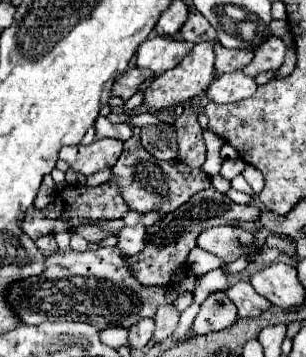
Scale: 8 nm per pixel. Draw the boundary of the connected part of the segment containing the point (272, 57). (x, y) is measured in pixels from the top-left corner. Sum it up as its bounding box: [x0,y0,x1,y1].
[241,36,285,76]

